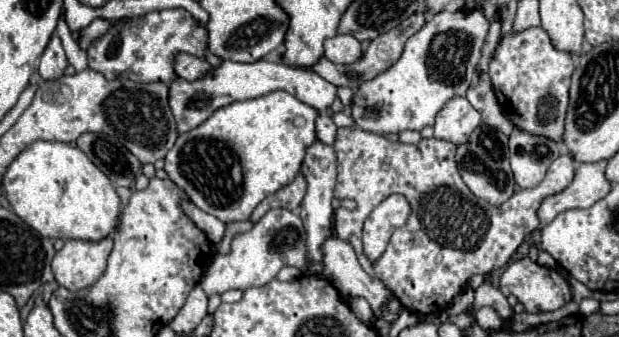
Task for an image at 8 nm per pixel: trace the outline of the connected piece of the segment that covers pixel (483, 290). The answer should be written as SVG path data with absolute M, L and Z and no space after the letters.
M486 274L486 276L484 276L484 282L476 288L476 300L474 300L474 304L470 306L470 310L468 310L466 314L470 314L470 316L474 318L476 312L478 312L480 308L484 308L484 306L494 308L494 310L498 312L498 316L502 316L504 320L508 320L508 318L512 316L512 308L508 306L506 296L494 286L490 274Z

